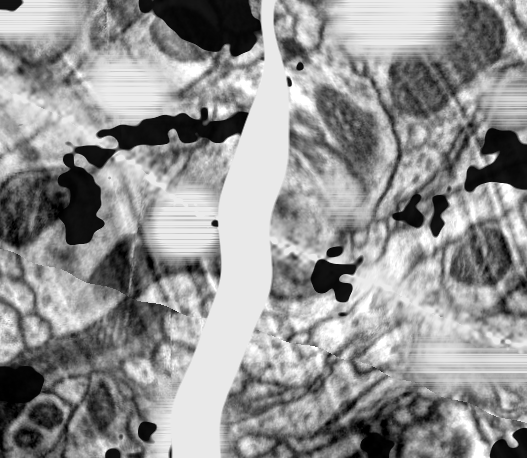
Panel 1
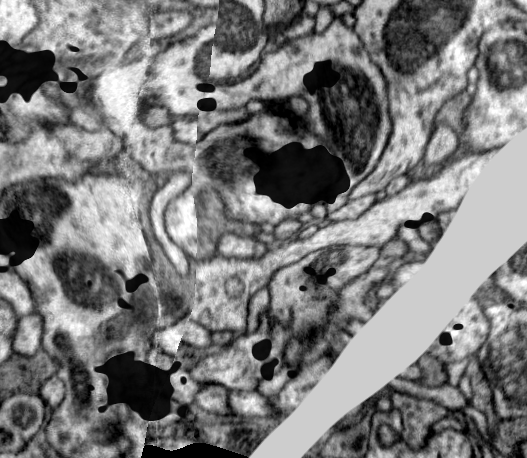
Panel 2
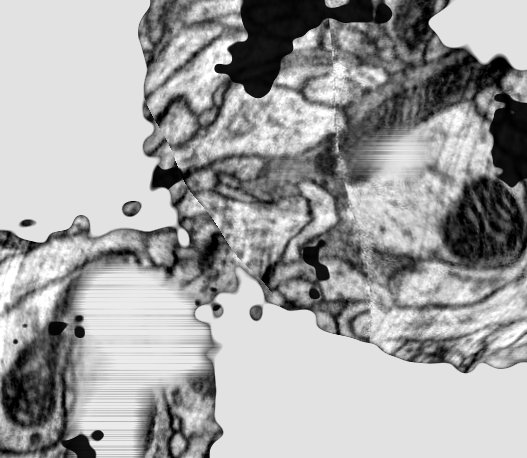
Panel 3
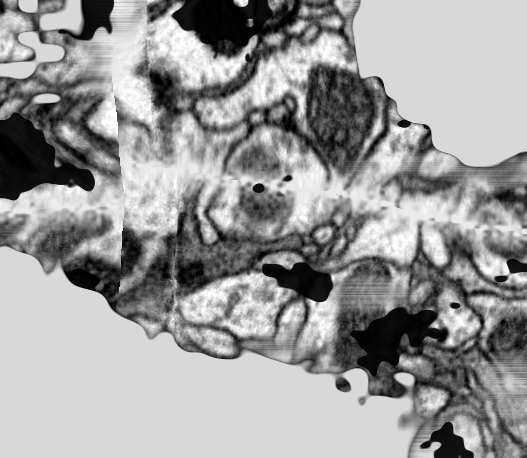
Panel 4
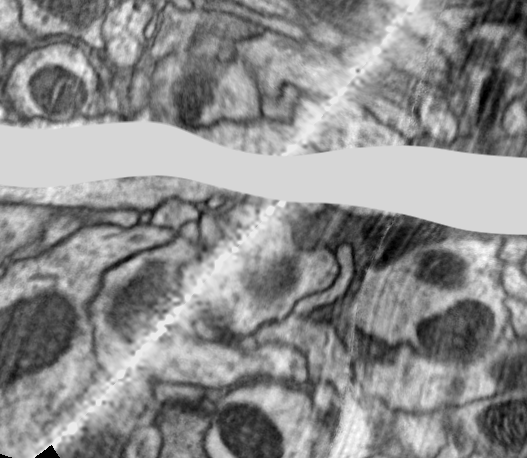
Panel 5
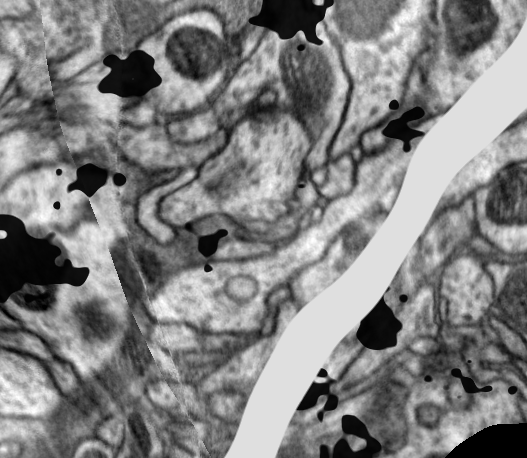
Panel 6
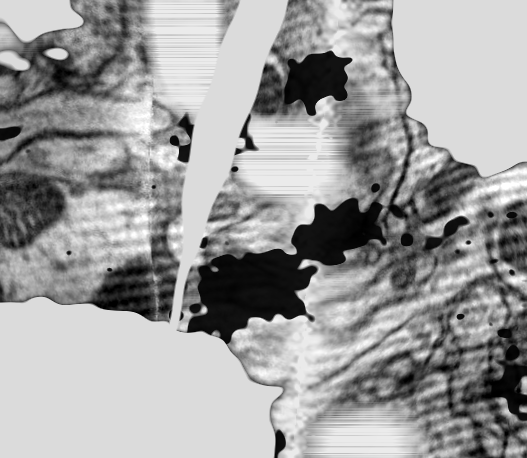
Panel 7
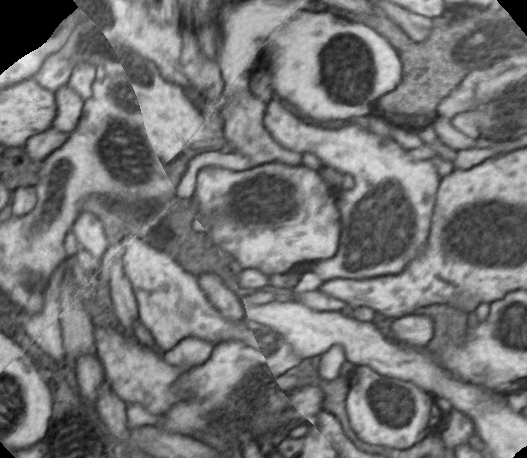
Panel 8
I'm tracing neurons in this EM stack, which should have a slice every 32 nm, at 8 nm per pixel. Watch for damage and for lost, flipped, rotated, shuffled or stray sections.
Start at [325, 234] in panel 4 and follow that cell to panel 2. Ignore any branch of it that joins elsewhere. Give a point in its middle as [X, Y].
[287, 229]

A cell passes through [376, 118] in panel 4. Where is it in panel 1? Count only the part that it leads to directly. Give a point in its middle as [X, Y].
[340, 103]

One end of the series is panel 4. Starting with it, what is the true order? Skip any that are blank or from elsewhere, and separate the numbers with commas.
4, 8, 2, 5, 6, 1, 3, 7

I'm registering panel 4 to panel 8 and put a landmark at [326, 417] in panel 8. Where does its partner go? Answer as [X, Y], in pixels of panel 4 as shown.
[477, 299]

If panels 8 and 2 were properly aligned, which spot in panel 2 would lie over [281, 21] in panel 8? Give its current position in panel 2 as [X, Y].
[142, 72]

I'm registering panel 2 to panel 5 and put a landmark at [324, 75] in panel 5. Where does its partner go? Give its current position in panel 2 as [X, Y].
[233, 361]

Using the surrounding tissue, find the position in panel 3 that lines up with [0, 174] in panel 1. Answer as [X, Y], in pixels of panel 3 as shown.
[526, 254]

